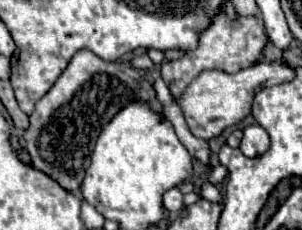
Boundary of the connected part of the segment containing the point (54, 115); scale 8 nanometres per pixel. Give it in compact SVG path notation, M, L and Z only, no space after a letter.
M88 49L78 51L52 89L36 103L30 113L30 127L24 131L26 151L32 157L32 167L58 181L68 191L78 191L84 179L92 145L100 129L128 103L144 99L152 109L162 111L154 87L130 65L110 63Z

